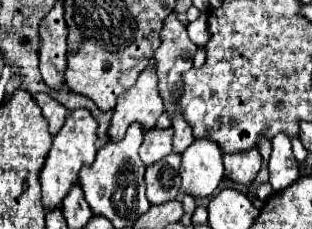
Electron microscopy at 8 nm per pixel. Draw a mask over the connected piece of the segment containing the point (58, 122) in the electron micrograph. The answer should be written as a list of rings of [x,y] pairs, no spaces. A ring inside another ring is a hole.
[[[38,94],[34,96],[36,104],[42,108],[42,116],[48,122],[48,130],[52,136],[58,134],[58,130],[64,126],[64,118],[66,118],[66,108],[62,104],[58,104],[56,100],[52,100],[48,94]]]

